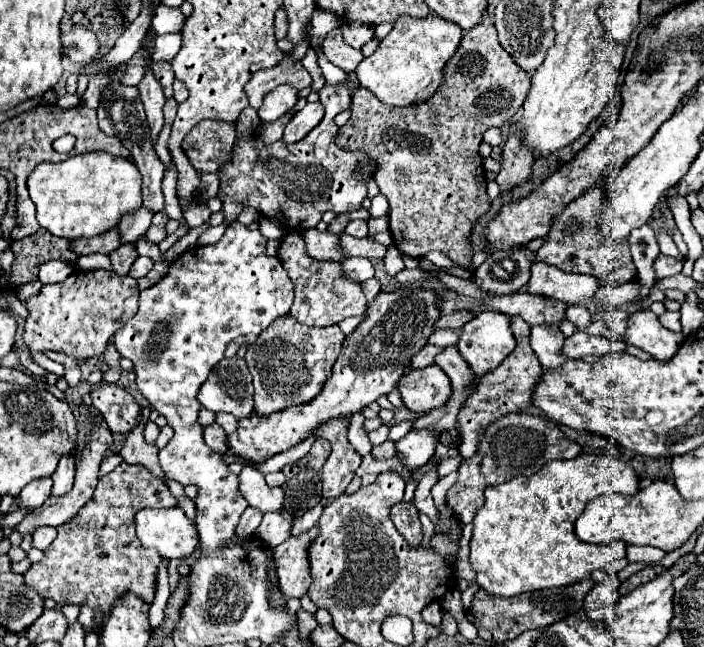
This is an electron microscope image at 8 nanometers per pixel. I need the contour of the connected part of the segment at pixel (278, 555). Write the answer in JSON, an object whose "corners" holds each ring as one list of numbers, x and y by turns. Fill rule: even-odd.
{"corners":[[316,525,298,537,290,537,272,549,276,559,276,573,280,581,280,591,284,597,302,597,310,587,310,567,308,567,308,545,318,537]]}

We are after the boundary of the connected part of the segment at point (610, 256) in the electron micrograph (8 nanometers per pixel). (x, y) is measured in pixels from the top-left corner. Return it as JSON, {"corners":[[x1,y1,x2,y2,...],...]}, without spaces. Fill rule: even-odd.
{"corners":[[602,175,584,195,568,203,562,213,552,219,550,231,544,239,544,245,538,249,538,261,554,265,566,273,590,273,598,279,600,287,606,285,624,285,636,279,636,267,630,255,628,241,612,241,610,237,600,237,600,225,596,225,596,213,604,209,604,185,612,181]]}

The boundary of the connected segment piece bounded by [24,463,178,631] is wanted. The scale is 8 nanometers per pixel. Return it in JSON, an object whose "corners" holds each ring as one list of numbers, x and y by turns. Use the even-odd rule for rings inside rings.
{"corners":[[120,463,114,471,100,477,94,499,84,505,84,509,80,509,74,519,56,527,58,535,44,551,42,561,34,563,28,573,24,573,26,585,36,589,46,599,66,599,70,605,82,603,80,623,86,631,90,631,94,625,96,609,100,607,106,619,114,601,124,593,136,593,138,597,152,603,160,553,140,545,134,533,134,515,144,507,176,505,178,499,168,491,160,477,152,475,142,465]]}

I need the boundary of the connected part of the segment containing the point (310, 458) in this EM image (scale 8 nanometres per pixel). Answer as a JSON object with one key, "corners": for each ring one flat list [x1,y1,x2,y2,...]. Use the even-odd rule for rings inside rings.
{"corners":[[316,439,310,453,294,465,286,465,282,473,286,475,284,489,284,507,286,513,292,513,294,519,302,517,308,509,320,503,322,499,322,481,320,471,330,455,332,447,326,439]]}

